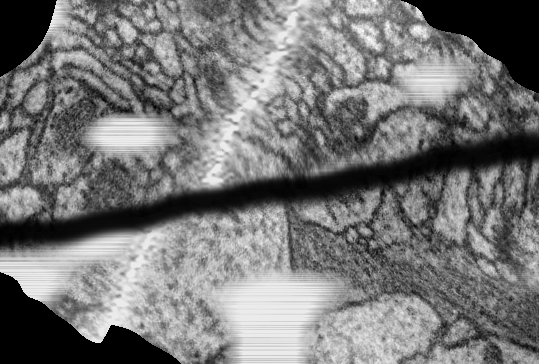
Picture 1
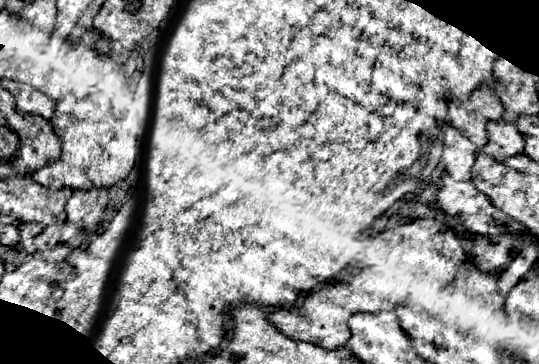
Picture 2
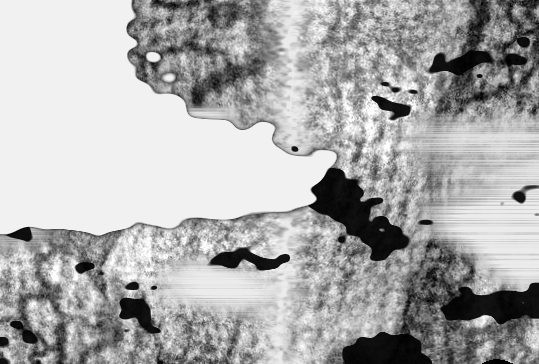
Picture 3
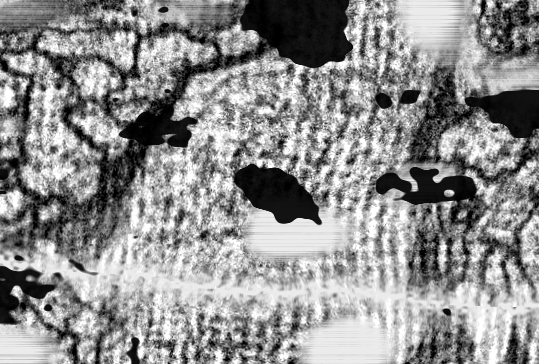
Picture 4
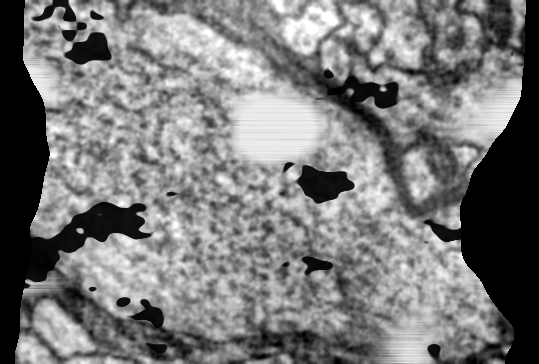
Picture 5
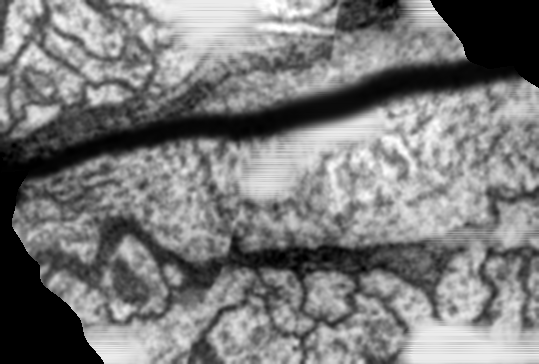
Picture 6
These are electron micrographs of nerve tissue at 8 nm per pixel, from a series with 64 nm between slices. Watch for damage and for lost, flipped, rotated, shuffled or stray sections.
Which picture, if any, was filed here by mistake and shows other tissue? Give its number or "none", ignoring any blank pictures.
1

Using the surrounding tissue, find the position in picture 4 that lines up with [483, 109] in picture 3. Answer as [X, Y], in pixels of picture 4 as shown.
[467, 123]

